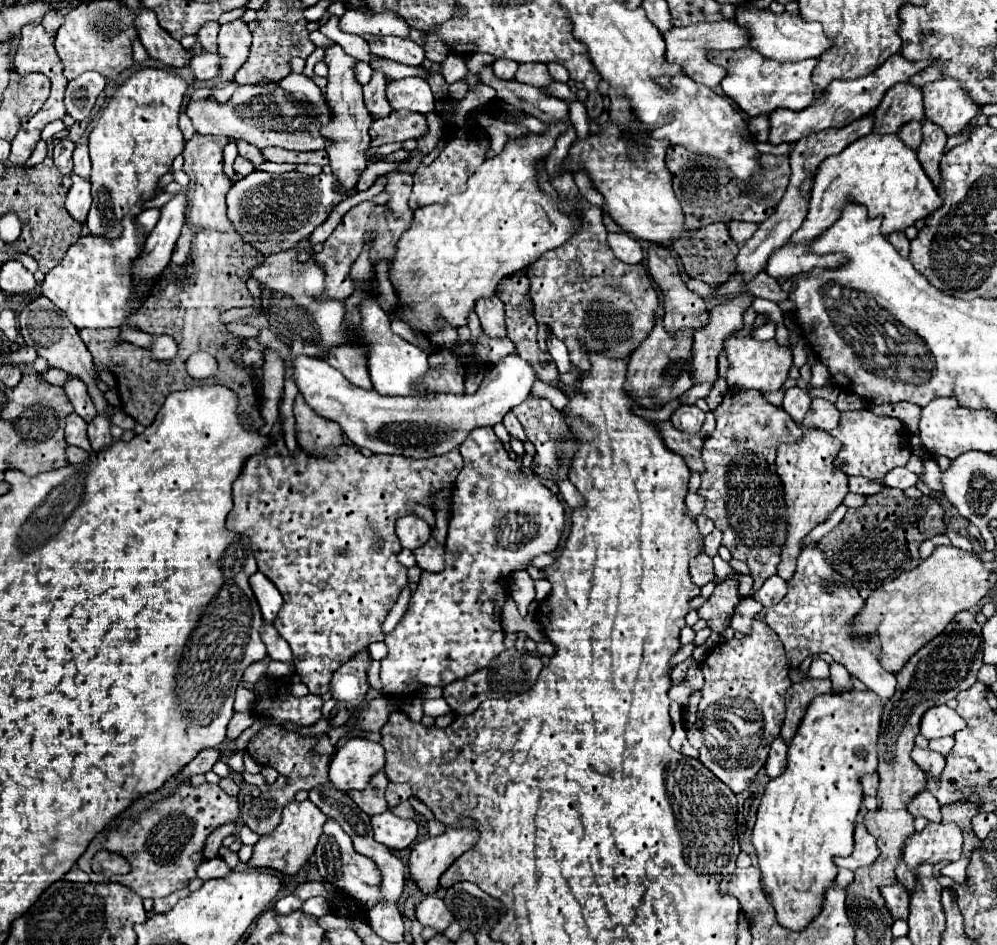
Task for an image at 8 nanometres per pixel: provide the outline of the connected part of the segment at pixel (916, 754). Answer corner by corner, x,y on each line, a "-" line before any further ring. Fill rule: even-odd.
914,747
912,749
912,761
926,773
938,777
944,769
944,755
936,753
936,751
930,751
930,749
920,749
920,747

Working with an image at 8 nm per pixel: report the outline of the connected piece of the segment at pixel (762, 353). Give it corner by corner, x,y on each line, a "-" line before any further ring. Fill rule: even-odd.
732,335
724,341
724,349
720,351
720,377
726,379
730,389
758,389
758,391
778,391
792,365
792,353
788,347
770,341
758,341
752,335

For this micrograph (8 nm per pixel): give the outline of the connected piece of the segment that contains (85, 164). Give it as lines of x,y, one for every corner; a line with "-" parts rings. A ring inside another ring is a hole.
76,145
74,149
74,173
88,179
90,177
90,157
86,145

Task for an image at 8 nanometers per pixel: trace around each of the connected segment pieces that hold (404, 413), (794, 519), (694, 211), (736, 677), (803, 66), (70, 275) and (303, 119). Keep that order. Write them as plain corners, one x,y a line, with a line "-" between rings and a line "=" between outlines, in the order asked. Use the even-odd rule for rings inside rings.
508,355
508,357
500,359
496,365
492,365
488,369
480,389
474,395
444,395
444,393
440,393
436,397
422,397
422,399
420,397
388,397
388,395
376,393
374,389
366,391
366,389
354,387
352,383
348,383
344,379
344,375
340,371
330,367
324,359
316,359
316,357
296,357
294,359
294,377
296,377
298,389
304,395
306,403
318,415
322,415
330,421
336,421
342,427
344,435
356,447
366,447
372,453
402,455
402,457
410,457
410,459
428,459
428,457
438,457
438,455
450,453
464,443
464,439
468,437
468,433
472,429
494,427
496,423
500,423
504,419
504,415
512,407
526,401
526,397
530,395
532,383
536,381
534,367
518,355
=
806,429
804,431
804,439
800,443
792,443
792,445
780,445
778,447
778,457
776,457
776,473
784,485
784,499
786,499
786,521
788,521
788,539
784,541
784,549
782,549
782,561
778,565
778,575
784,581
792,579
792,573
796,569
796,557
802,551
802,543
806,539
806,535
820,523
824,523
830,513
834,513
834,509
844,501
846,493
848,493
848,475
842,473
838,467
834,467
834,459
840,451
840,441
834,439
830,433
820,431
820,429
=
680,145
668,147
666,165
672,173
674,195
682,203
684,213
684,229
700,229
704,225
722,221
752,221
760,223
772,215
776,205
764,205
764,201
752,201
750,197
740,197
740,181
736,177
728,177
728,169
720,165
720,161
712,161
700,153
688,153
688,149
680,149
=
754,621
750,635
734,637
732,641
720,643
716,649
712,649
708,659
702,663
702,673
706,683
702,687
698,719
688,731
688,741
698,749
698,759
734,793
740,793
764,767
770,745
780,735
780,725
786,713
784,695
792,685
792,681
788,679
788,657
780,637
776,637
776,633
768,625
764,625
764,621
=
742,47
734,51
714,51
708,55
716,65
726,69
726,77
722,79
724,93
748,115
770,115
772,111
786,107
792,111
806,109
814,101
814,83
812,71
816,67
816,59
802,59
794,63
780,63
764,57
762,53
754,51
752,47
=
158,209
142,211
134,223
130,217
126,217
122,223
122,237
110,243
92,235
80,237
80,241
68,249
66,257
46,275
42,295
64,311
76,329
120,327
128,313
136,311
136,301
132,299
132,261
136,261
142,253
144,239
154,229
158,217
-
140,227
144,233
138,231
=
290,73
280,83
270,83
264,87
242,85
228,103
218,103
214,99
188,101
186,115
200,135
244,139
258,149
282,147
292,151
318,151
330,145
330,141
326,141
318,131
320,125
330,121
330,109
322,97
320,87
310,77

